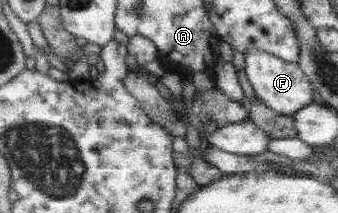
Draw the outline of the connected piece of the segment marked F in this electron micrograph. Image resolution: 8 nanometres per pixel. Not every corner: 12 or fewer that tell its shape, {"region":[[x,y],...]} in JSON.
{"region":[[244,54],[254,96],[292,116],[316,99],[297,63]]}

